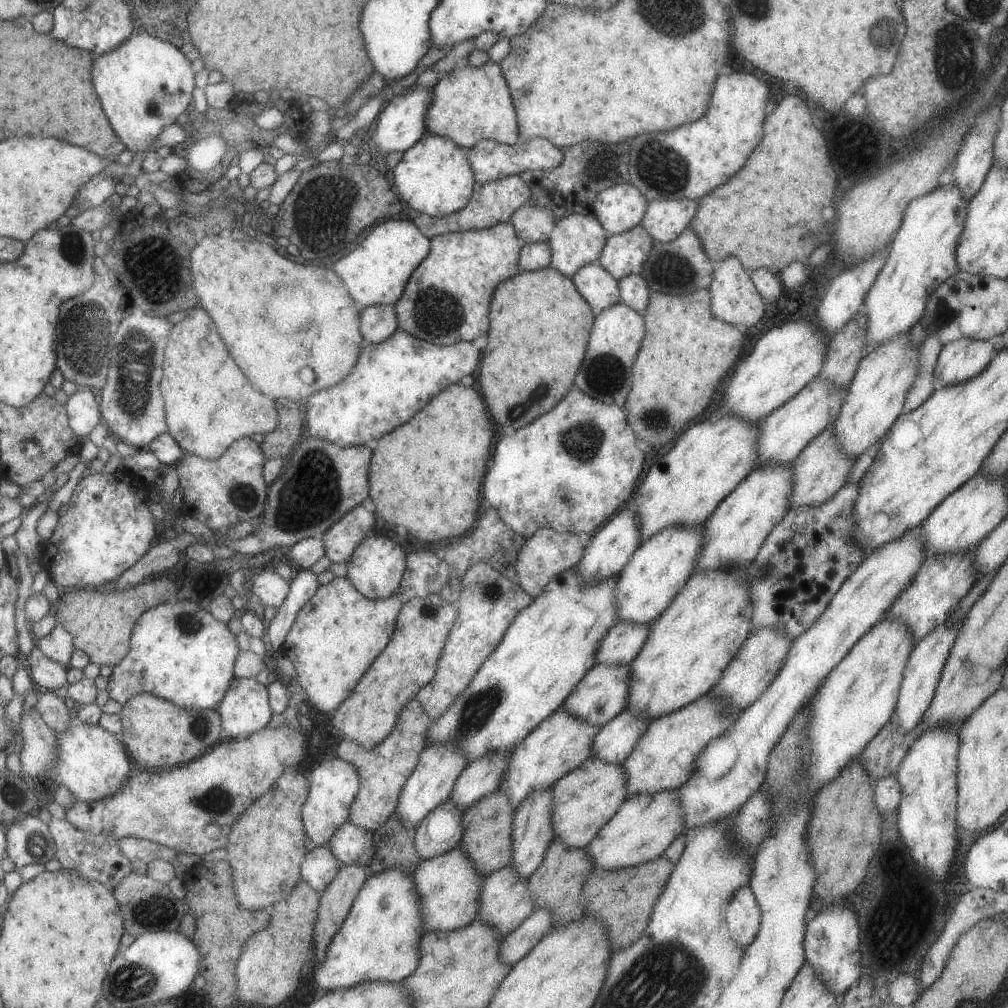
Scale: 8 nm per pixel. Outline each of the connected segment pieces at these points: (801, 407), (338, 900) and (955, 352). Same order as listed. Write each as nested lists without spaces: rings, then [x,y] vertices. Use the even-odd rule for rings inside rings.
[[[819,376],[810,380],[797,394],[788,398],[779,408],[772,410],[758,424],[758,466],[767,463],[791,463],[803,447],[822,433],[839,414],[846,388]]]
[[[340,865],[333,880],[319,895],[313,932],[313,950],[326,952],[369,872],[361,866]]]
[[[969,338],[953,340],[941,347],[936,360],[935,376],[941,379],[940,385],[945,386],[967,382],[987,368],[987,364],[991,362],[995,353],[995,348],[990,340],[969,340]]]

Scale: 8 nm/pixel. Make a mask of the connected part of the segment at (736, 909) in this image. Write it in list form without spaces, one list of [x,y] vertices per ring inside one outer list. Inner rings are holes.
[[[748,886],[738,888],[731,897],[724,916],[733,940],[746,947],[757,934],[760,925],[760,908]]]

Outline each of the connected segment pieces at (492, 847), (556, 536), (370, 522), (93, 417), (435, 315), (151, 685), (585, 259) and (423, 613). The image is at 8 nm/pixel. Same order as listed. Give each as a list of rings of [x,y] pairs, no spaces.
[[[499,788],[482,796],[477,802],[473,802],[461,814],[463,832],[462,837],[457,842],[457,847],[466,852],[468,857],[472,858],[476,867],[484,876],[511,862],[513,817],[514,806],[511,804],[506,792]]]
[[[550,528],[537,529],[528,539],[517,555],[515,563],[516,582],[531,597],[541,594],[543,587],[555,576],[564,570],[578,564],[584,547],[575,533],[560,533]]]
[[[359,505],[349,510],[322,535],[324,556],[331,563],[347,565],[351,552],[366,538],[371,526],[374,526],[373,512]]]
[[[78,388],[77,392],[67,396],[64,410],[68,426],[82,444],[88,441],[89,432],[102,421],[96,392],[89,389]]]
[[[511,223],[435,235],[429,242],[427,256],[415,266],[405,282],[403,294],[393,304],[397,329],[435,344],[453,344],[487,334],[491,294],[501,280],[521,272],[519,251],[525,242],[515,234]]]
[[[170,601],[145,610],[129,636],[129,650],[119,664],[113,667],[106,688],[109,699],[123,705],[131,696],[148,693],[167,700],[179,708],[185,709],[215,709],[229,688],[234,678],[233,664],[240,652],[236,638],[229,632],[226,624],[218,622],[208,611],[199,608],[193,602]]]
[[[572,214],[562,219],[557,219],[550,230],[547,240],[550,248],[550,267],[570,277],[582,266],[597,263],[609,235],[593,214]]]
[[[437,594],[405,602],[397,614],[391,639],[347,698],[329,716],[335,735],[349,738],[365,750],[371,750],[387,738],[401,708],[415,699],[415,694],[433,678],[443,642],[455,618],[455,603],[448,603]]]

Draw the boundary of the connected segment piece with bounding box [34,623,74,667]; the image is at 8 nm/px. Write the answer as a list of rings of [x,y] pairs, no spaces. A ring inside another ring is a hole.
[[[57,623],[55,628],[43,638],[34,640],[39,652],[57,664],[66,667],[70,662],[71,653],[74,650],[71,636],[63,630],[63,626]]]

